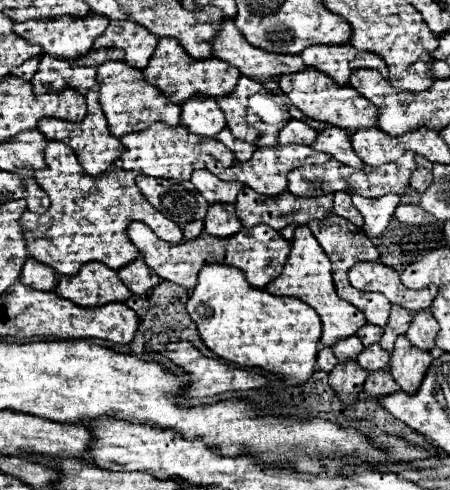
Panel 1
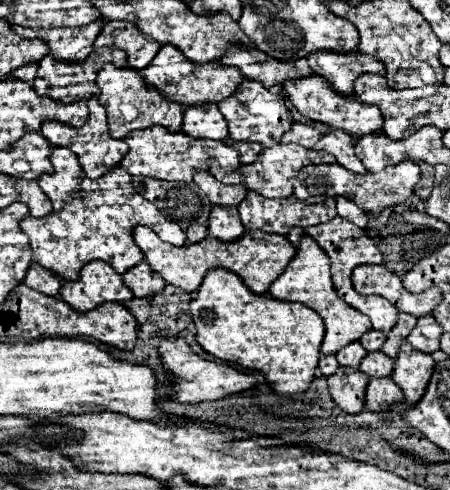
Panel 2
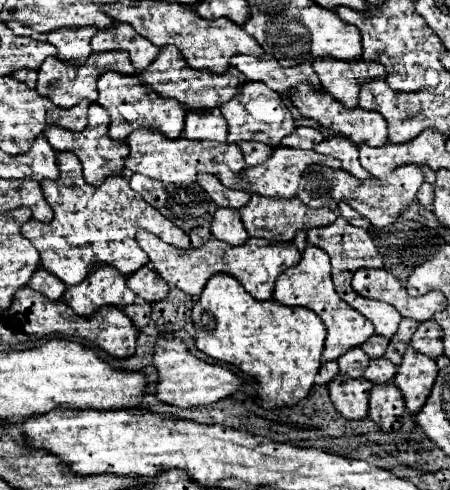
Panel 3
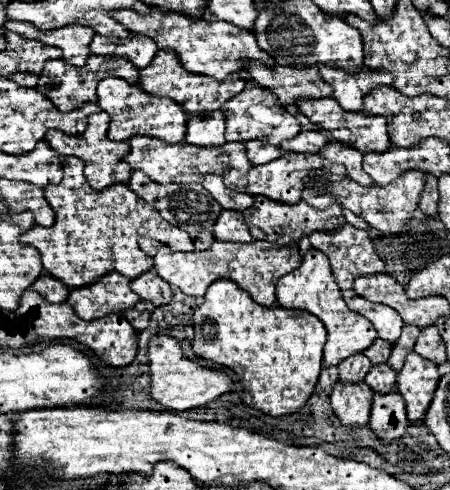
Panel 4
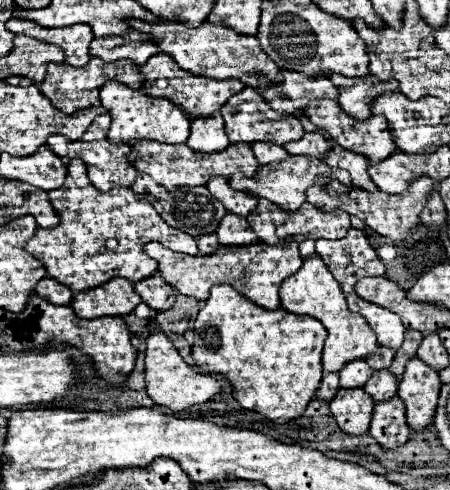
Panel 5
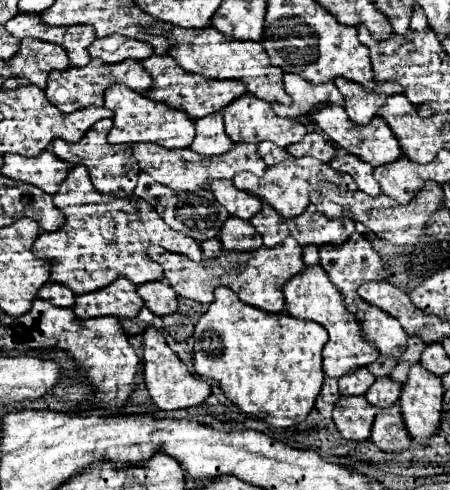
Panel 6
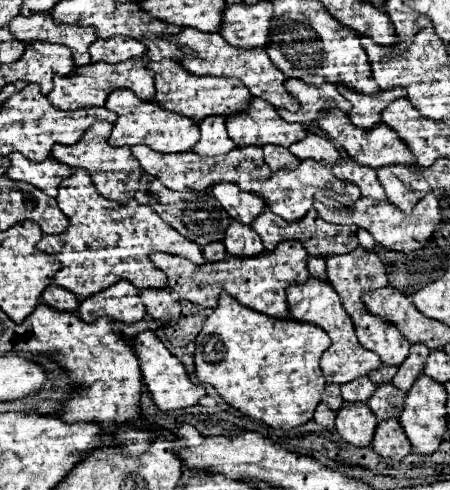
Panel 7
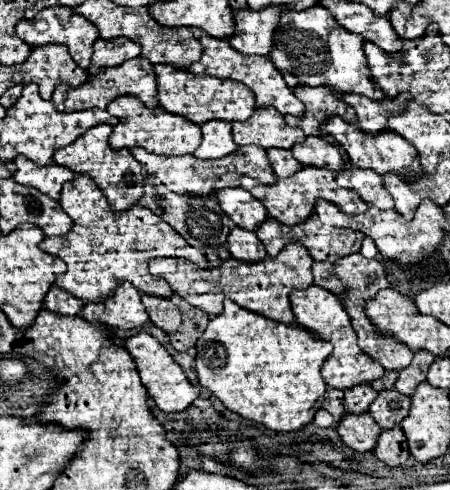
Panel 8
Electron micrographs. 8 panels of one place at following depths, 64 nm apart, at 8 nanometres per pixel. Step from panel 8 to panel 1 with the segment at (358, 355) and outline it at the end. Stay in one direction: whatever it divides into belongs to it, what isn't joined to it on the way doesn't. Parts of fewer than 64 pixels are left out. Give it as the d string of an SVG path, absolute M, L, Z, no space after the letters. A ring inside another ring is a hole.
M298 226L294 230L294 238L290 244L292 244L292 248L290 248L288 260L282 268L282 274L276 280L272 280L272 284L268 284L266 290L276 296L300 298L302 302L312 306L322 320L322 338L320 340L324 346L332 346L336 340L356 334L356 330L366 324L366 318L360 310L356 310L356 306L350 306L346 300L342 300L336 294L334 282L332 282L332 272L330 272L330 260L328 260L326 252L322 252L316 238L310 234L310 230L306 226Z

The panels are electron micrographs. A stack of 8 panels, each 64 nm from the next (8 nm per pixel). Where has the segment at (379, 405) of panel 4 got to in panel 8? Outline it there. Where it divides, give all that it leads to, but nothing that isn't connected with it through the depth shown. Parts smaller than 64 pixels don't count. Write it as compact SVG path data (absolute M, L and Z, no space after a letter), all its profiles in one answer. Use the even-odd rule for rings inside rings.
M396 426L390 430L382 430L382 434L378 436L374 454L376 454L376 458L386 462L388 466L404 464L410 456L410 450L408 450L408 442L406 442L402 428Z

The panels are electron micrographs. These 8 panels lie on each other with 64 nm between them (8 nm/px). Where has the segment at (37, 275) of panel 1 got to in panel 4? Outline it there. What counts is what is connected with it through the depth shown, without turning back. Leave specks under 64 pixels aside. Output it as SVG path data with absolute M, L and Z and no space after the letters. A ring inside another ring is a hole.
M46 272L36 278L36 282L32 284L32 290L42 294L50 302L64 302L68 292L70 292L60 280L56 280L54 276L48 276Z

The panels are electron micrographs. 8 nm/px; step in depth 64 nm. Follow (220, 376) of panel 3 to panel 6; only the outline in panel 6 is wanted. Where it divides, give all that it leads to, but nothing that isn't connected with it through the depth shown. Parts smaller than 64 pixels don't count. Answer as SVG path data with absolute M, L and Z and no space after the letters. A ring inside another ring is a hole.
M148 326L148 330L144 332L144 358L142 358L142 362L144 362L144 382L150 392L150 398L162 410L190 408L190 406L202 404L212 394L212 386L208 384L208 380L204 380L198 374L190 374L186 364L170 350L162 332L154 326Z

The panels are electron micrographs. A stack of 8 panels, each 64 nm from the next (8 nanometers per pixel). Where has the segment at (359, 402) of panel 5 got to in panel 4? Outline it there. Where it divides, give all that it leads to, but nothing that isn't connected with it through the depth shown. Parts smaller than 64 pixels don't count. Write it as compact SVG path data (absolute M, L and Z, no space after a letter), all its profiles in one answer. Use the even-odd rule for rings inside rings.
M338 380L336 388L332 388L330 404L344 426L364 426L370 420L372 394L372 388L368 388L368 384L364 382L344 384L342 380Z

